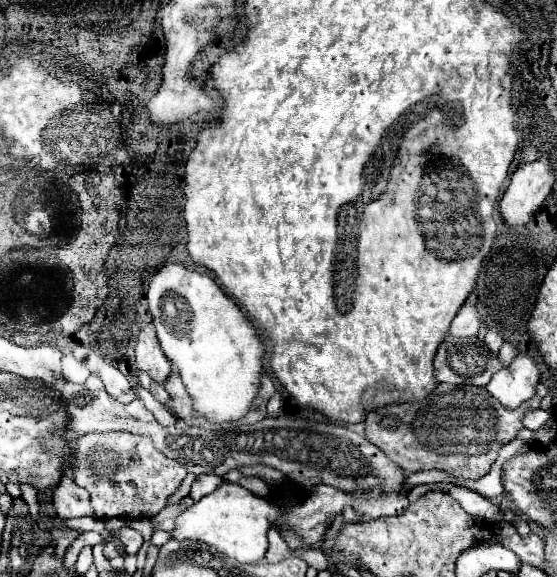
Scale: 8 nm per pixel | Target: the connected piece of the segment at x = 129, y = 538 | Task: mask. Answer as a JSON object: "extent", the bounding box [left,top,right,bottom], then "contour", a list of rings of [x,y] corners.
{"extent":[114,527,144,553],"contour":[[[122,527],[122,529],[118,529],[114,535],[120,537],[120,541],[122,541],[124,547],[126,547],[126,553],[138,553],[140,547],[142,547],[142,543],[144,543],[142,535],[140,535],[136,529],[130,529],[130,527]]]}

